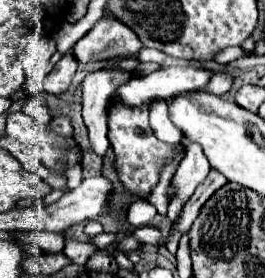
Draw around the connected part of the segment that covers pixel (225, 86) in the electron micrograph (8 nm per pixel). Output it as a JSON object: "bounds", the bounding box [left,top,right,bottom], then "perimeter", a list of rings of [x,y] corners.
{"bounds":[200,71,234,95],"perimeter":[[[218,71],[218,73],[214,73],[214,77],[210,79],[210,83],[208,83],[206,87],[202,87],[200,91],[204,91],[204,93],[214,93],[214,95],[224,95],[224,93],[232,87],[232,81],[234,81],[233,76]]]}

